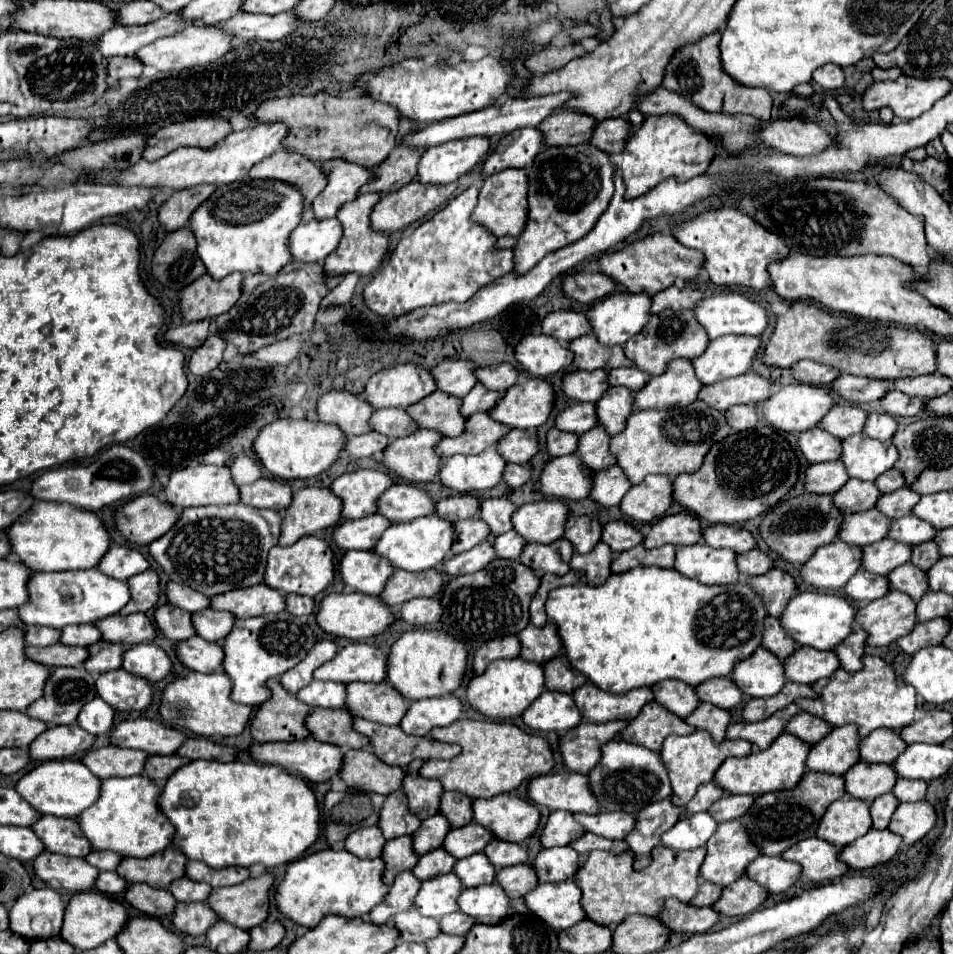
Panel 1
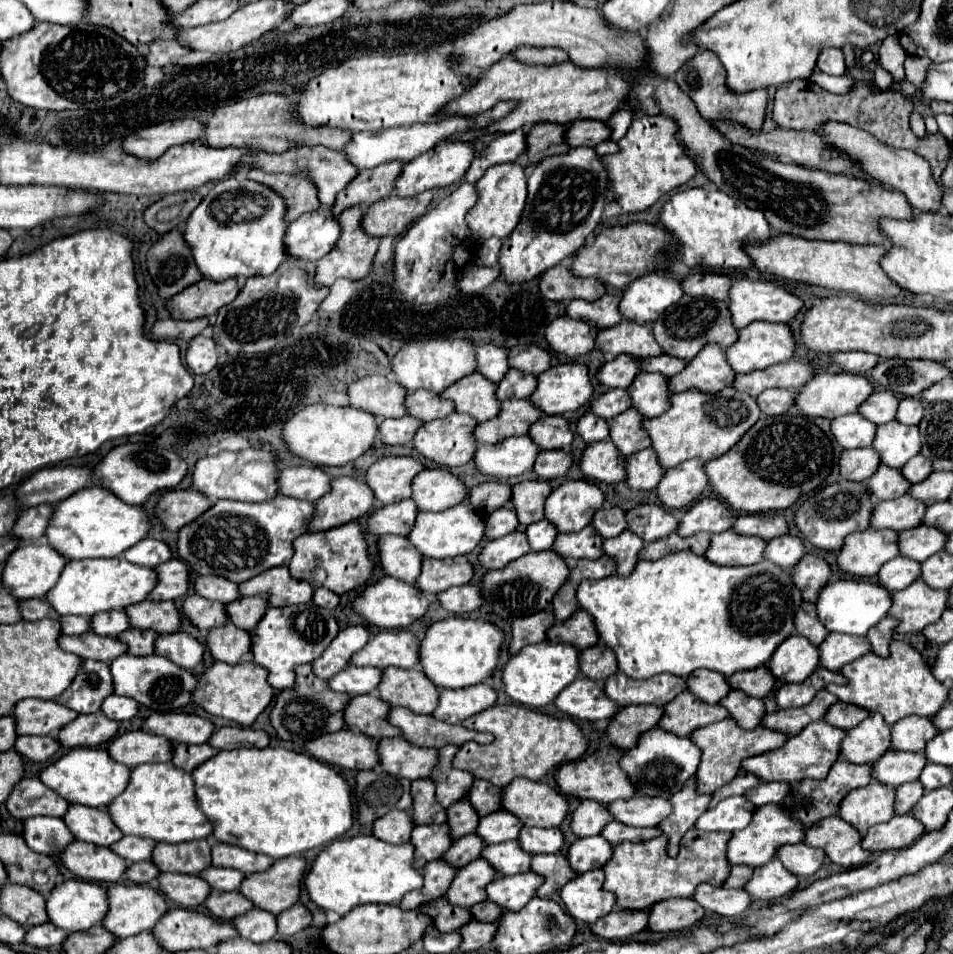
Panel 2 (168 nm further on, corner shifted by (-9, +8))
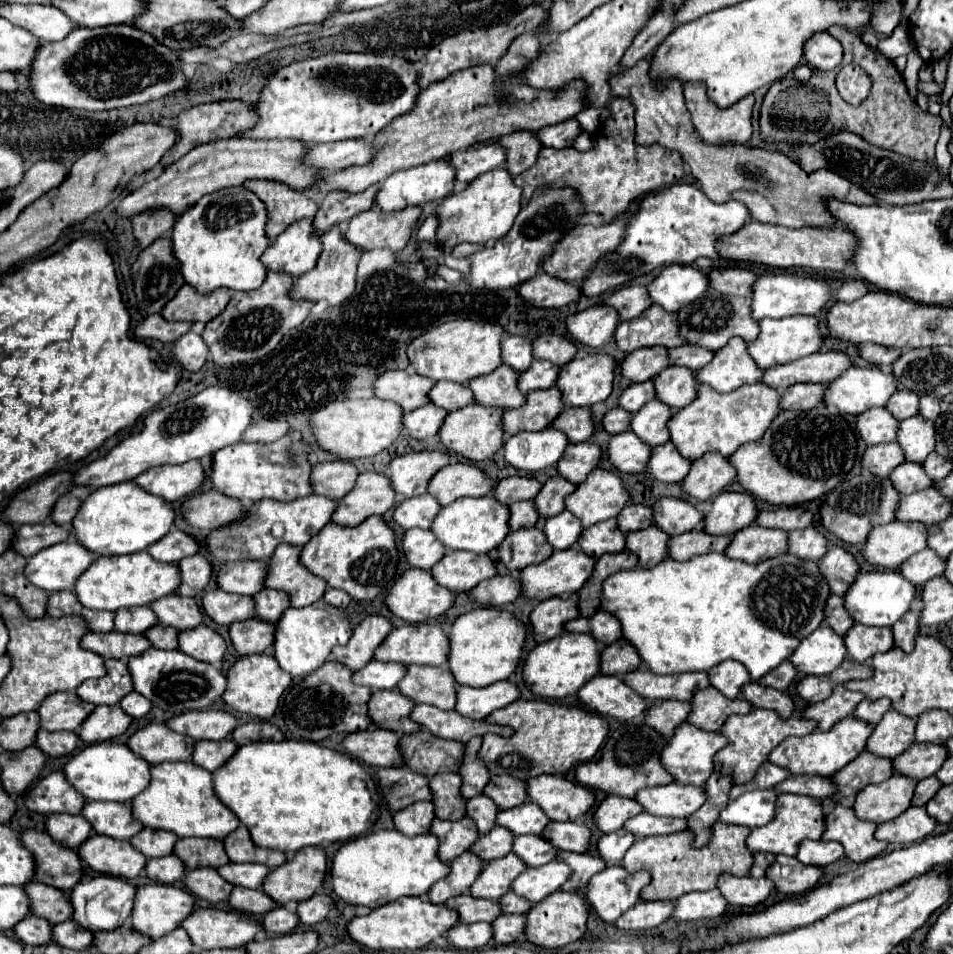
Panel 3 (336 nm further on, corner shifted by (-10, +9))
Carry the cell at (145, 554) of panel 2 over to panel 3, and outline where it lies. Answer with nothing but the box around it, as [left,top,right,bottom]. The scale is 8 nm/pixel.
[148,529,200,563]

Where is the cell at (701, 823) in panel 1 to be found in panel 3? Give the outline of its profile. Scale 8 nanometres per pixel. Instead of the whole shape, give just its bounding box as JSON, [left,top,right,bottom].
[720,789,778,829]

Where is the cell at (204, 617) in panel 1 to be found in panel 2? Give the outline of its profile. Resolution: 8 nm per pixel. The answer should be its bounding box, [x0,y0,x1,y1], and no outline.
[225,596,267,632]

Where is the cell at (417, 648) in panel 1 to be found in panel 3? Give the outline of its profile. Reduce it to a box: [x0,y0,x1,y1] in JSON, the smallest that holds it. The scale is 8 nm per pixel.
[450,607,526,687]

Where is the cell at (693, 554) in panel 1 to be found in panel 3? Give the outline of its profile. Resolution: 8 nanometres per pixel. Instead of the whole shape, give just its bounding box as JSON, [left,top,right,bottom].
[726,523,788,563]

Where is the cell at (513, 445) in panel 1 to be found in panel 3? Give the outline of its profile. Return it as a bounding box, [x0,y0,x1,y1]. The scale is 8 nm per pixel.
[552,407,594,443]

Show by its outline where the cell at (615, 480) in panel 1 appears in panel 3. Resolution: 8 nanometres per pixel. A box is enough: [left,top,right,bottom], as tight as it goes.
[648,441,692,483]

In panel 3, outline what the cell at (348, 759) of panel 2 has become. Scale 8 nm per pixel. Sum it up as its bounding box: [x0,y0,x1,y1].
[344,729,404,767]

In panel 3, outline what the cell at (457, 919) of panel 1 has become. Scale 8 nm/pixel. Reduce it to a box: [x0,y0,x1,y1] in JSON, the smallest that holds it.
[498,891,534,913]

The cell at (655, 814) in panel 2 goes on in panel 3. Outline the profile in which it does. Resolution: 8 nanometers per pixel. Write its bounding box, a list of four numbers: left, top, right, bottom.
[636,783,706,817]

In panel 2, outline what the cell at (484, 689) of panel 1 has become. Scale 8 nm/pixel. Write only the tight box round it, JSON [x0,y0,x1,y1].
[501,642,579,708]

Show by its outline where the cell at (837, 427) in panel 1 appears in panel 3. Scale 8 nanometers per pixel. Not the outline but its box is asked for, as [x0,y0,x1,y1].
[888,391,920,421]

